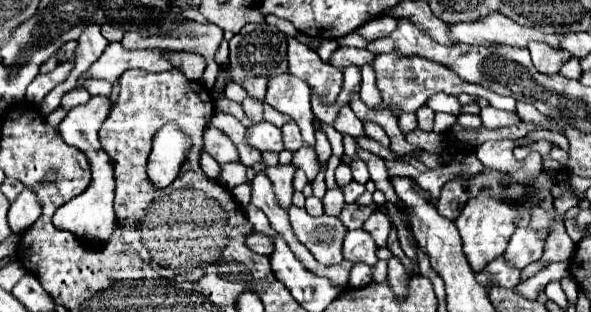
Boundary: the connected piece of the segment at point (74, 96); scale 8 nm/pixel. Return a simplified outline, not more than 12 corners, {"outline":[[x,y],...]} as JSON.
{"outline":[[75,88],[63,96],[61,106],[71,110],[85,104],[91,94]]}

